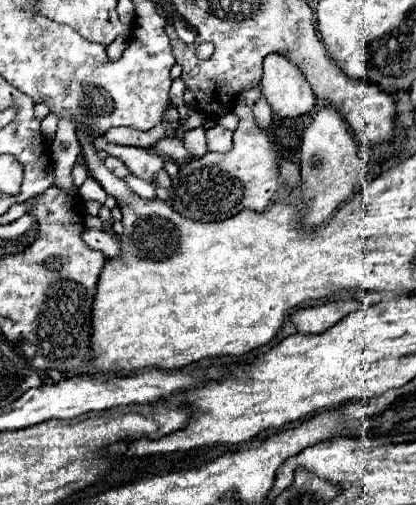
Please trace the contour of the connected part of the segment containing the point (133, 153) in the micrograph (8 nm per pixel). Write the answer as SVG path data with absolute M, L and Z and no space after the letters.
M103 136L95 138L95 144L103 144L101 150L105 150L109 156L119 158L127 164L127 168L141 180L155 184L157 172L163 168L163 158L155 152L149 152L145 148L133 148L133 146L117 146L107 142Z

